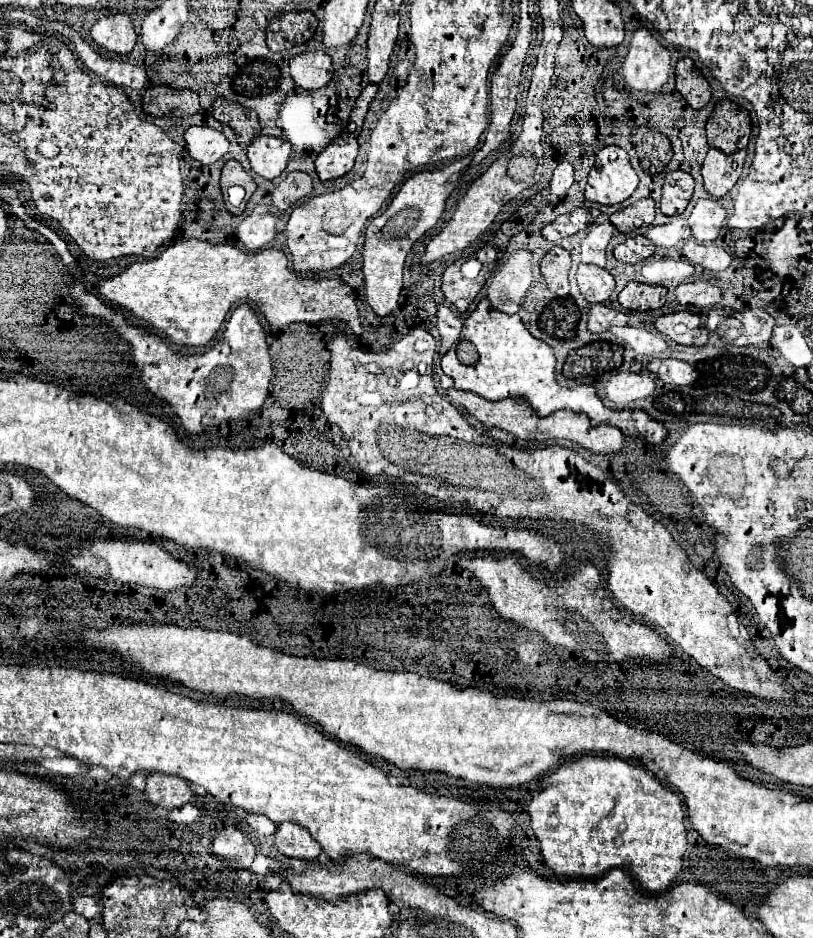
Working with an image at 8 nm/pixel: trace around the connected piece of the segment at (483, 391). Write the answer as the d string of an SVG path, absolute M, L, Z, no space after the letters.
M481 298L477 308L467 316L461 330L461 338L467 338L475 344L479 360L473 366L465 366L459 362L455 348L451 348L441 358L441 368L453 380L453 386L457 390L473 392L487 400L503 400L503 398L529 400L539 416L547 416L563 408L585 412L593 424L615 424L623 434L631 438L637 438L637 436L645 438L649 444L659 444L667 436L667 430L661 422L653 422L653 418L649 418L639 410L615 412L605 408L593 386L579 386L579 388L559 386L555 380L555 370L551 368L551 362L541 358L541 356L551 356L549 354L551 348L543 340L533 338L517 314L505 314L495 310L489 304L489 298Z

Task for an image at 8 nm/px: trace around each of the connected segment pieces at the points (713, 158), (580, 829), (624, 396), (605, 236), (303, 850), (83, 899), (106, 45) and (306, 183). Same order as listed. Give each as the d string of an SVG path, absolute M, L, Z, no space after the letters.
M711 148L707 152L703 162L703 182L705 190L711 196L721 198L735 186L743 170L745 154L745 150L739 150L735 154L723 154L717 148Z
M581 756L561 764L547 776L545 786L529 804L531 828L541 844L547 866L557 874L599 878L611 868L623 868L641 878L641 886L649 892L663 892L681 870L683 852L687 848L687 830L683 824L683 804L677 792L667 790L645 768L633 766L615 756Z
M617 372L609 378L605 394L615 404L629 404L629 402L641 400L643 392L647 398L653 390L655 390L653 378L645 374L635 374L635 372Z
M599 224L595 226L583 240L581 240L581 260L587 264L605 266L607 262L607 244L613 236L613 224Z
M283 822L277 826L275 832L275 846L289 858L299 860L315 860L321 854L321 846L307 828L295 822Z
M79 896L73 900L73 912L83 914L87 920L101 920L103 910L97 896Z
M127 14L105 16L91 28L91 38L107 52L115 54L129 54L135 46L137 34L133 30L133 22Z
M289 172L285 180L273 190L273 204L279 210L287 210L297 200L311 194L311 190L313 190L313 182L307 172Z

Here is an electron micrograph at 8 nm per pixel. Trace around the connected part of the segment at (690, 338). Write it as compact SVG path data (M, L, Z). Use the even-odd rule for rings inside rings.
M673 312L673 314L659 316L655 320L655 328L661 334L669 336L673 342L683 346L705 346L709 336L707 328L693 312Z

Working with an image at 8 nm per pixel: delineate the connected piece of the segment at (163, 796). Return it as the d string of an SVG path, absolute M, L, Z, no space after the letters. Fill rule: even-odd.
M147 774L147 788L145 794L153 806L175 810L187 804L193 798L191 784L175 774Z

